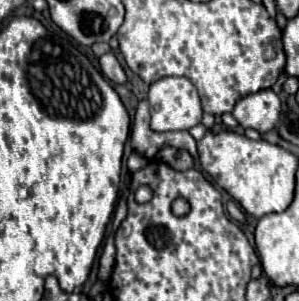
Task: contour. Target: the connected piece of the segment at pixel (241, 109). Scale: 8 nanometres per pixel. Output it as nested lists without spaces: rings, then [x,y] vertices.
[[[271,88],[243,96],[233,108],[233,118],[243,128],[253,128],[261,134],[275,128],[279,114],[281,114],[281,100]]]

